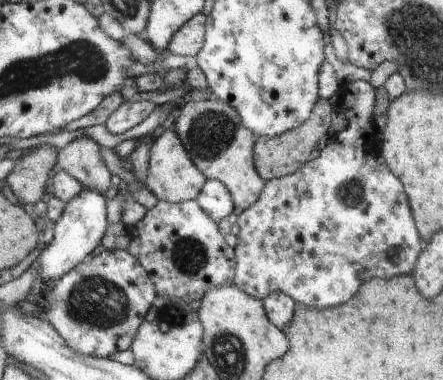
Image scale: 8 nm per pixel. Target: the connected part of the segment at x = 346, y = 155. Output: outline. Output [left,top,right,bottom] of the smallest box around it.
[233,79,426,309]

